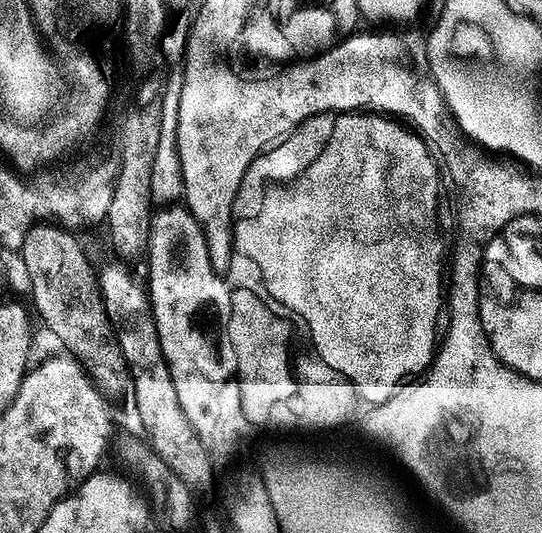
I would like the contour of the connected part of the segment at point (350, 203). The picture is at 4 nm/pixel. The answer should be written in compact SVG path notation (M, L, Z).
M395 118L389 123L373 119L340 120L336 132L333 132L332 143L328 145L320 161L314 165L314 171L310 171L296 185L284 188L276 196L269 196L267 207L257 219L234 223L232 256L226 272L227 282L230 287L244 287L244 291L252 291L252 295L256 295L256 283L264 279L264 283L268 283L268 291L272 291L272 295L276 295L276 299L280 299L284 307L292 307L292 311L296 311L300 319L308 319L316 347L319 347L320 354L327 359L327 363L340 363L340 367L344 367L344 371L348 371L348 375L352 375L358 385L365 382L367 375L380 377L378 385L385 392L406 373L412 377L419 376L432 366L438 350L436 322L440 319L440 290L443 287L445 290L446 287L446 264L440 258L440 243L437 242L437 232L433 226L433 203L438 200L437 192L441 189L441 180L441 168L438 166L436 155L423 138L403 122Z

